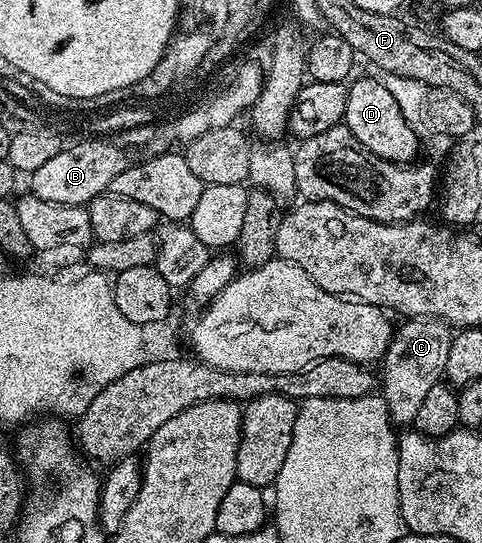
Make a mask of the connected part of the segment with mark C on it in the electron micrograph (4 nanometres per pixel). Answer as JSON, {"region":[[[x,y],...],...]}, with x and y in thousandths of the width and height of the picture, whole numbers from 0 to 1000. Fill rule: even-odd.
{"region":[[[851,586],[834,593],[834,599],[824,599],[805,645],[788,665],[788,727],[820,783],[857,783],[888,718],[896,718],[896,711],[919,698],[936,624],[936,599],[915,586]]]}

